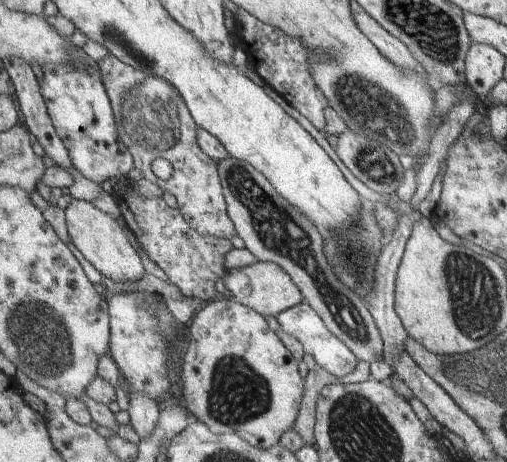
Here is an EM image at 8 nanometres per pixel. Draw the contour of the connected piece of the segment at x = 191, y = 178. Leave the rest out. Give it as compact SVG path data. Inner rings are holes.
M114 55L105 56L97 64L103 74L111 107L117 112L115 120L122 122L125 144L135 169L142 171L143 177L158 185L162 192L175 195L178 208L191 227L204 236L227 239L237 236L234 223L228 216L218 162L198 146L198 125L188 112L183 96L152 74L142 76Z

